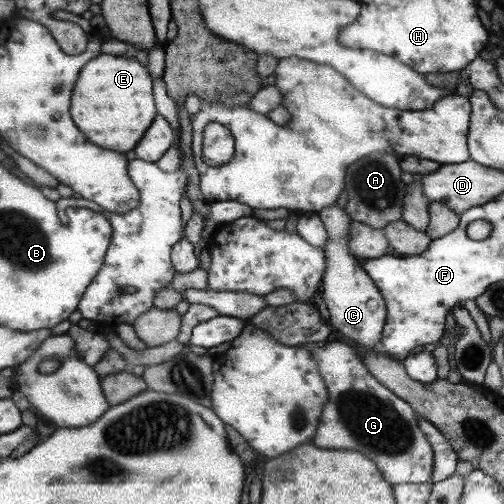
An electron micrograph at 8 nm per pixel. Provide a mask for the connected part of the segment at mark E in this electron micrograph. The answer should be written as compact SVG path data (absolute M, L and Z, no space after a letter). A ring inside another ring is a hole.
M104 53L94 58L86 64L72 94L72 118L80 122L80 130L84 130L92 142L108 146L108 150L134 150L140 142L140 134L144 136L157 115L150 72L136 57Z

